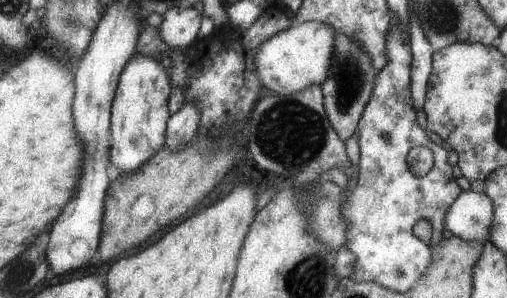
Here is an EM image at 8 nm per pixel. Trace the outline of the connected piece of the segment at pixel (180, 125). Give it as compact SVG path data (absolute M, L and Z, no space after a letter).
M193 103L185 105L171 115L170 122L167 123L167 136L164 148L172 152L183 149L197 138L199 127L199 110Z

